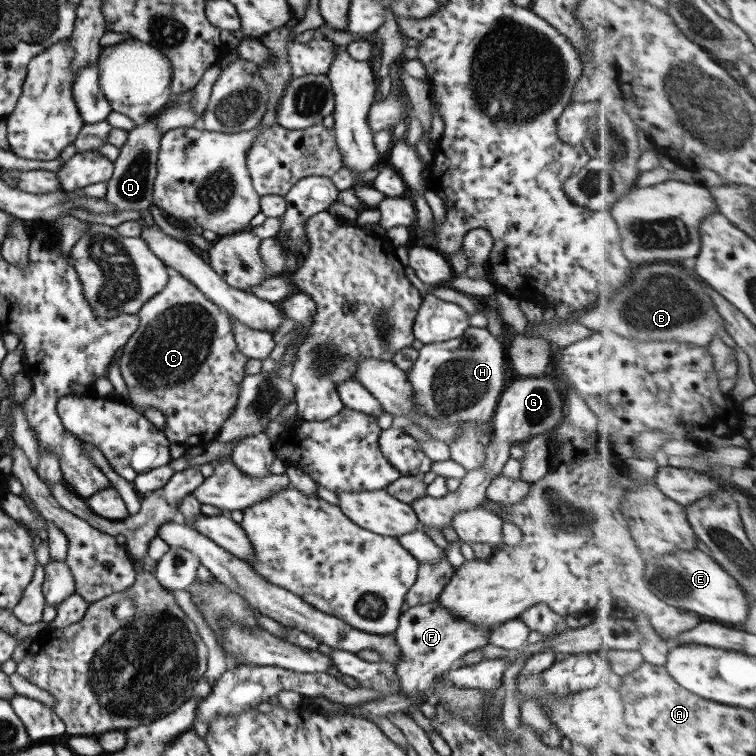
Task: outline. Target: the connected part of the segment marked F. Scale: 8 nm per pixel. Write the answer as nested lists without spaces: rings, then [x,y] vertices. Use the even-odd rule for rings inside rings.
[[[436,601],[410,607],[399,616],[399,625],[392,634],[393,639],[401,650],[401,661],[395,665],[399,676],[400,692],[415,696],[423,694],[427,688],[434,684],[436,677],[447,672],[458,658],[461,658],[468,652],[486,646],[489,643],[491,630],[492,627],[477,626],[477,624],[462,620]]]

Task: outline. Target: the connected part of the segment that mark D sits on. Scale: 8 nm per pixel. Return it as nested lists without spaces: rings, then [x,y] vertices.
[[[160,113],[151,117],[146,124],[136,125],[128,133],[125,145],[120,149],[118,158],[113,162],[113,175],[108,180],[108,191],[104,198],[109,200],[117,210],[144,210],[153,204],[153,182],[157,175],[157,160],[160,150],[160,139],[165,132],[161,127],[158,127],[158,116]]]

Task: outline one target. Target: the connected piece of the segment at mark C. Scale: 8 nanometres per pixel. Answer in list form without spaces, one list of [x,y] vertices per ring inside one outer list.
[[[167,269],[170,280],[166,288],[147,300],[137,312],[139,327],[117,358],[122,378],[129,390],[131,407],[141,413],[147,408],[157,408],[164,415],[163,431],[170,442],[204,448],[217,438],[220,427],[238,404],[239,386],[246,376],[244,366],[249,358],[238,350],[231,316],[177,270]]]

